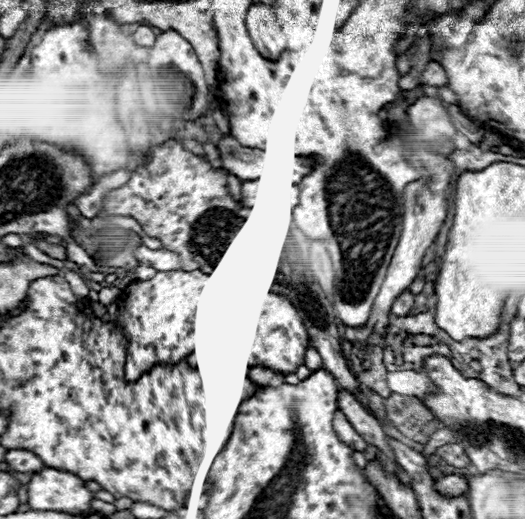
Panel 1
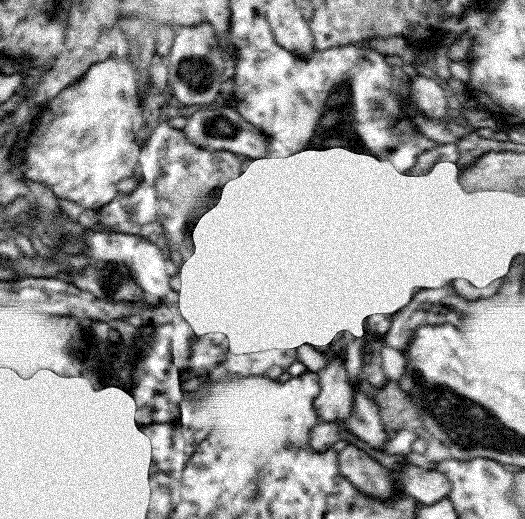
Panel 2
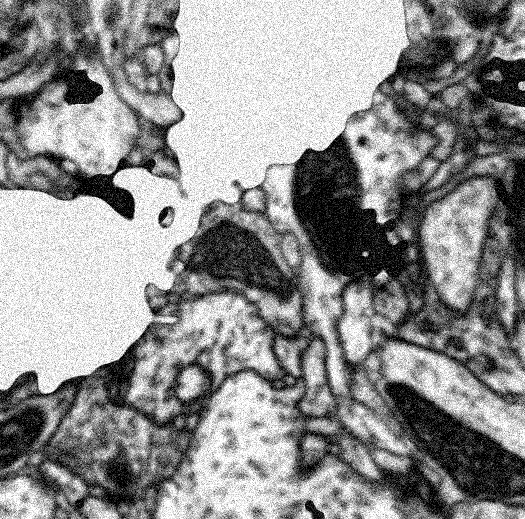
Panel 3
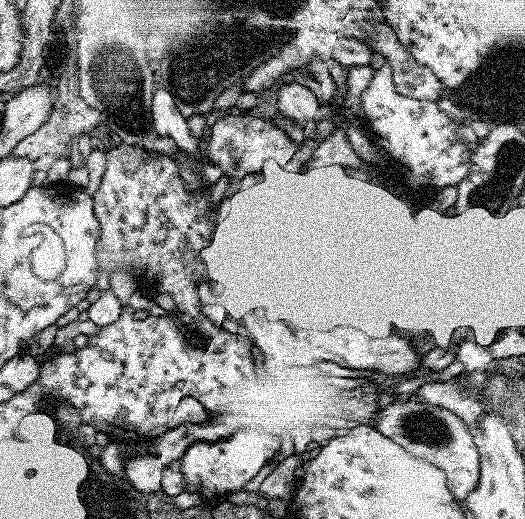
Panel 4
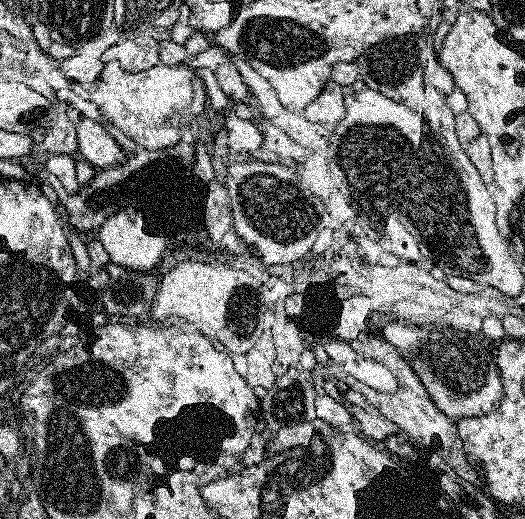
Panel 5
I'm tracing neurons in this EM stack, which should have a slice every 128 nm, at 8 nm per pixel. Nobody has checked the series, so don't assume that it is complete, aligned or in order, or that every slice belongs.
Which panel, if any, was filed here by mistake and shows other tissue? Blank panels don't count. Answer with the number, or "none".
5

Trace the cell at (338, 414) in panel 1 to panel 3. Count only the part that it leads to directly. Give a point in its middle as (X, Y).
(314, 446)

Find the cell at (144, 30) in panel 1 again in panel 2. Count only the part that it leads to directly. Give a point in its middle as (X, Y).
(164, 38)

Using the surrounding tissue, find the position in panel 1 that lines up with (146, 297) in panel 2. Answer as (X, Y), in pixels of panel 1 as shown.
(128, 268)

